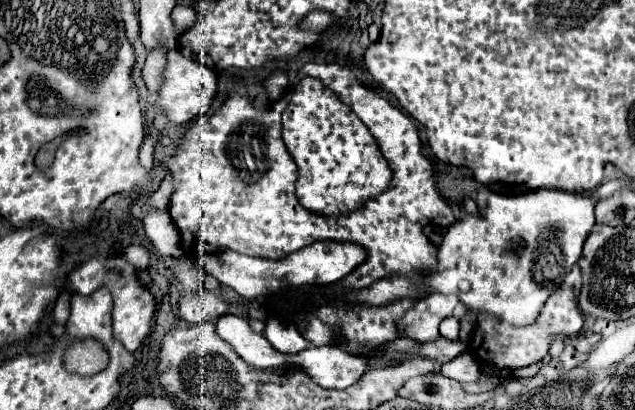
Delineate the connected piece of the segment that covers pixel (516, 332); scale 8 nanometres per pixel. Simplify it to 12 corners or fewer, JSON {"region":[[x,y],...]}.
{"region":[[554,291],[530,327],[480,314],[480,356],[502,369],[538,363],[550,335],[584,327],[574,291]]}

